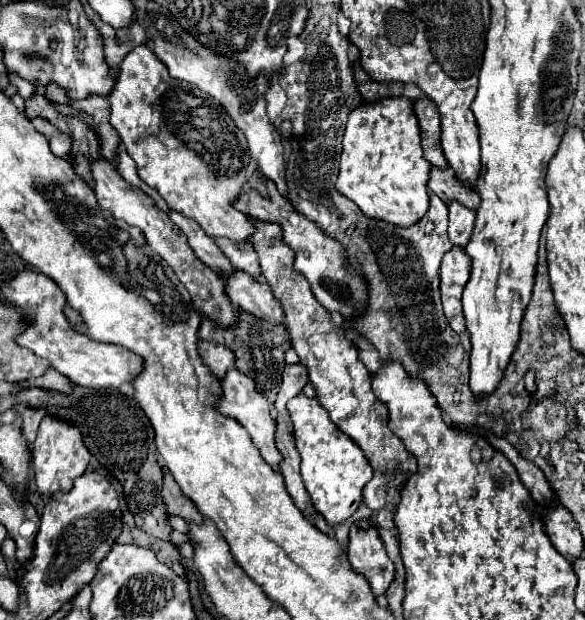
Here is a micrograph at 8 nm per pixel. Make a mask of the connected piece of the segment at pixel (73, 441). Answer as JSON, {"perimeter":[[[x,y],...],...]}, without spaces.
{"perimeter":[[[45,417],[39,425],[37,439],[31,445],[33,451],[33,471],[35,471],[35,483],[39,493],[53,495],[55,491],[69,489],[73,485],[73,479],[81,477],[89,465],[91,453],[83,443],[81,429],[73,423],[63,423],[63,419],[57,417]]]}

